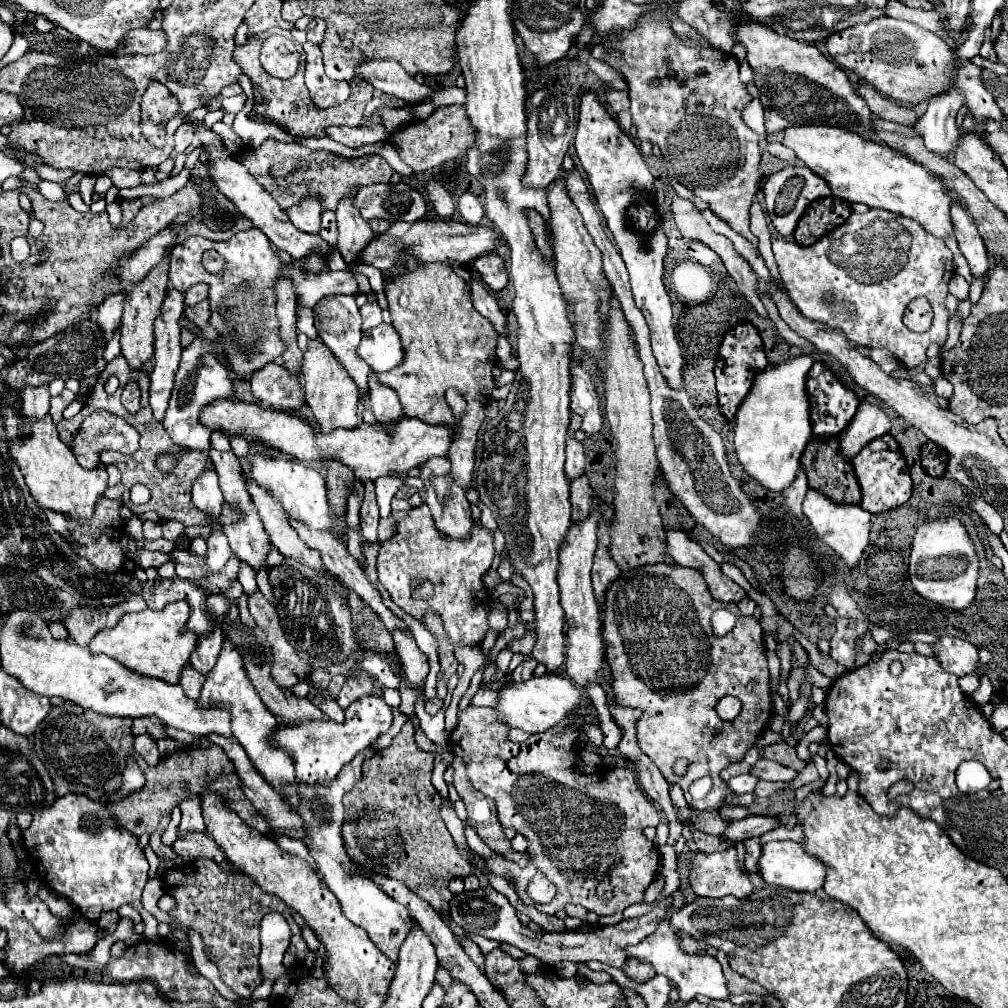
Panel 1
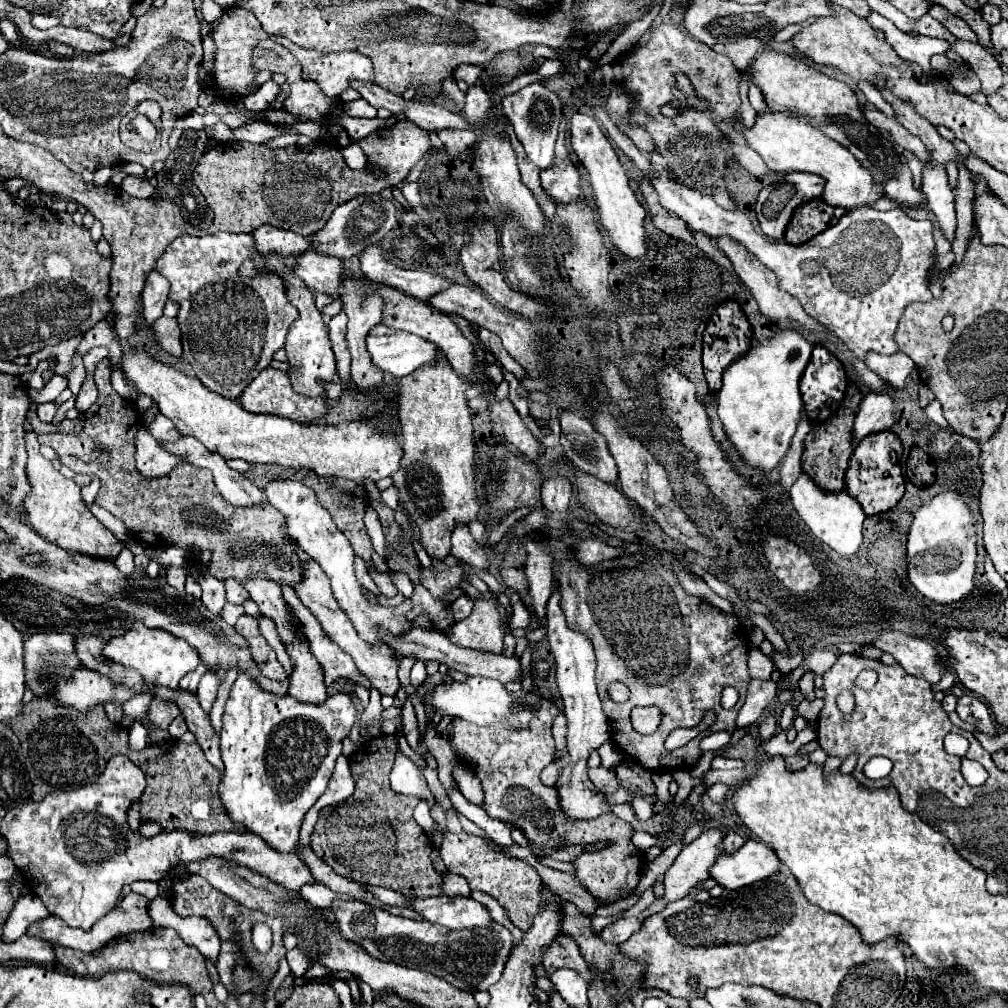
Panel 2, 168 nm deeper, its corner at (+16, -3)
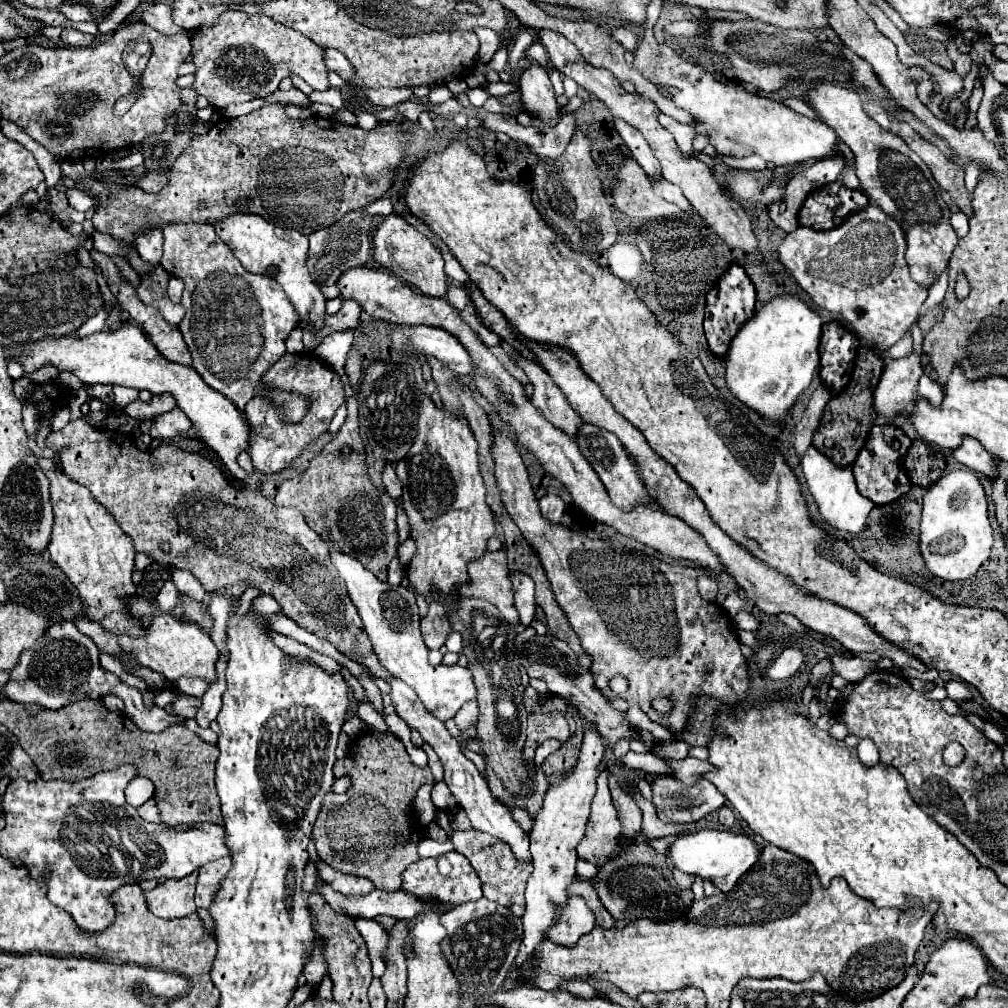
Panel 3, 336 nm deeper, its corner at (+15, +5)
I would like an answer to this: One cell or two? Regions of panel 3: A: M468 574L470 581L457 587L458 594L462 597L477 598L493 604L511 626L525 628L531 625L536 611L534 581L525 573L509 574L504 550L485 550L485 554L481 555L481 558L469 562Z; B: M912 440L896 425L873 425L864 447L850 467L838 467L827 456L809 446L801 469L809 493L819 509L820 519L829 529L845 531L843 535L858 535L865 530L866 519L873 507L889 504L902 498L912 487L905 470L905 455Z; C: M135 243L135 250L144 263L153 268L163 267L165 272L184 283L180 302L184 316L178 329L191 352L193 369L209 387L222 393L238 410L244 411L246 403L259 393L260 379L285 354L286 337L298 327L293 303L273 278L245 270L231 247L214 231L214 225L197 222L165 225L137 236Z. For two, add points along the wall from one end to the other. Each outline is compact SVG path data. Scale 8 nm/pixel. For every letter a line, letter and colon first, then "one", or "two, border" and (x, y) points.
A: two, border (510, 574), (513, 606), (518, 614), (519, 626)
B: two, border (851, 466), (857, 489), (876, 505)
C: two, border (162, 228), (163, 241), (160, 265)

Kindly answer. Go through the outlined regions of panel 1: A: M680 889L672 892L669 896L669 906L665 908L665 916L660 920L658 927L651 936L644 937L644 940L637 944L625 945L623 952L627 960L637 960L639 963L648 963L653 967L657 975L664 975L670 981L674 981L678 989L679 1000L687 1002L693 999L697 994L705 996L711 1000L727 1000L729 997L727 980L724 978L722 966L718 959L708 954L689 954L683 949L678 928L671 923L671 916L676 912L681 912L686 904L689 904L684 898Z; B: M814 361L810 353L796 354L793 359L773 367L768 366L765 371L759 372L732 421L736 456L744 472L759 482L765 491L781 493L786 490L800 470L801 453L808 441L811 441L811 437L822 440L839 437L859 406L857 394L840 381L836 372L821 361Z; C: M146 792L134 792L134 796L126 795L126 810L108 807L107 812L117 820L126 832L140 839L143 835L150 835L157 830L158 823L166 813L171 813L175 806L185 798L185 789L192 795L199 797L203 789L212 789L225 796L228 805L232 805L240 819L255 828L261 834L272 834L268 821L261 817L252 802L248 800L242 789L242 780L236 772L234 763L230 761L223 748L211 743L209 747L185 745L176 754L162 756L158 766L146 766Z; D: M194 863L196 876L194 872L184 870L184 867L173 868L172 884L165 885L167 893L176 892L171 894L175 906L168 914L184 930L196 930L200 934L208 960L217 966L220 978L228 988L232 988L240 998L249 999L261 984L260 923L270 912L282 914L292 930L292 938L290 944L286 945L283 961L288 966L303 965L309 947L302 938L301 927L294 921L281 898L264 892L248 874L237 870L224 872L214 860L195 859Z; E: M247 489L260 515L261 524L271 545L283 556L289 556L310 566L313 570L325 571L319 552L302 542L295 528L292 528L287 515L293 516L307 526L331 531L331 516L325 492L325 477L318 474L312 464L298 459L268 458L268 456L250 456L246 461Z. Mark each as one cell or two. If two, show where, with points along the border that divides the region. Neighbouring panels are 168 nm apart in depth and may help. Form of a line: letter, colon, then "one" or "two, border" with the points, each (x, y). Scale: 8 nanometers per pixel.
A: one
B: two, border (814, 362), (807, 371), (805, 379), (809, 404), (809, 420), (813, 436)
C: one
D: one
E: two, border (247, 471), (250, 478), (266, 491), (287, 514)

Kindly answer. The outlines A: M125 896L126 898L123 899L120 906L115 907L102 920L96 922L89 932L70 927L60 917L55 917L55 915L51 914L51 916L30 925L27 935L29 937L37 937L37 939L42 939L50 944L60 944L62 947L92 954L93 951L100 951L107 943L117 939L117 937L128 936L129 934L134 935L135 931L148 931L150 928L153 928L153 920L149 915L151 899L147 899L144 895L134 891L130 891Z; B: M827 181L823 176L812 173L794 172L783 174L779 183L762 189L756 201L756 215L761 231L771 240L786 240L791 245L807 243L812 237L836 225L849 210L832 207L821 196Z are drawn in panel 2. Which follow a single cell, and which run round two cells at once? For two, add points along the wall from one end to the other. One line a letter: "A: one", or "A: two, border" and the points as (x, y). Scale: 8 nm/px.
A: one
B: two, border (820, 197), (812, 198), (800, 204), (794, 210), (785, 228), (783, 239)

